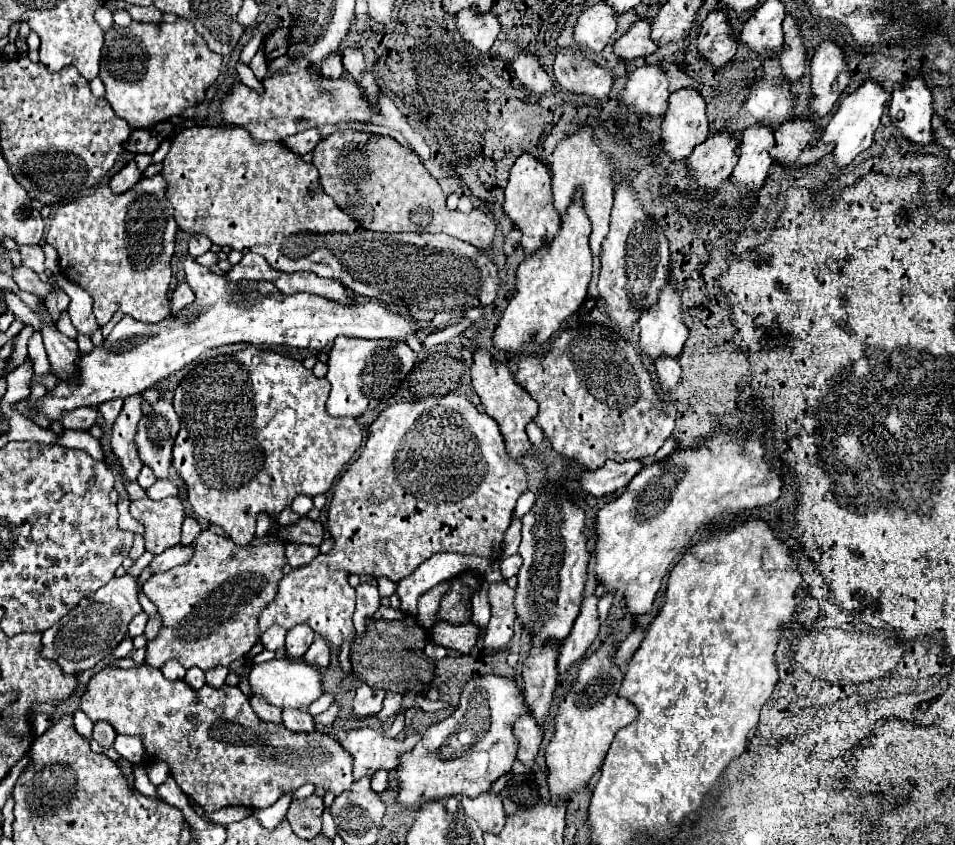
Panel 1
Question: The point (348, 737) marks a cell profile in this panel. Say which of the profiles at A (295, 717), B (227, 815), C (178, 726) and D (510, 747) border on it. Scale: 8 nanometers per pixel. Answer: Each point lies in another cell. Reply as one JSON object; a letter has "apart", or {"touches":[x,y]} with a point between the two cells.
{"A":"apart","B":"apart","C":{"touches":[349,755]},"D":{"touches":[405,752]}}

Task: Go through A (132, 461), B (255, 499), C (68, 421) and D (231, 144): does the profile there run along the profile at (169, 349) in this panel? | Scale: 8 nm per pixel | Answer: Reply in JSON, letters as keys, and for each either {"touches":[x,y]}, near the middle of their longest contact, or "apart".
{"A":{"touches":[132,395]},"B":{"touches":[262,346]},"C":{"touches":[73,408]},"D":{"touches":[380,302]}}

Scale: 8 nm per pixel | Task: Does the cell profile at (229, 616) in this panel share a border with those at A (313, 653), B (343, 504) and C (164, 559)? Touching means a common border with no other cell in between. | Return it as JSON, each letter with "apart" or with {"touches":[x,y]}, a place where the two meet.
{"A":"apart","B":{"touches":[266,605]},"C":{"touches":[177,565]}}

